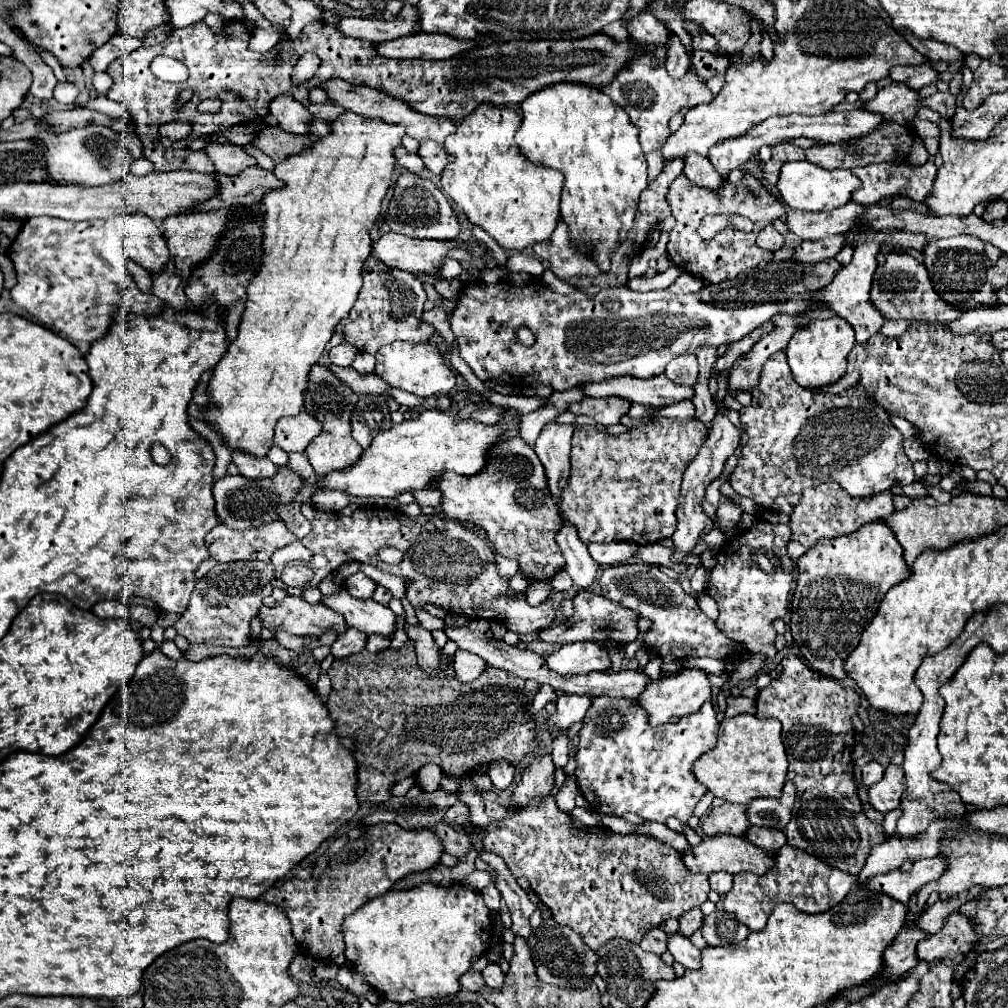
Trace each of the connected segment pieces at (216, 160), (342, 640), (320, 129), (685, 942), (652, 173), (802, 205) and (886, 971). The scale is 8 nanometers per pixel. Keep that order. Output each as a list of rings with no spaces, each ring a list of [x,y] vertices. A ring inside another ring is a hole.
[[[208,141],[206,147],[204,147],[204,153],[208,155],[208,159],[214,163],[216,171],[218,173],[224,173],[224,175],[236,175],[238,171],[254,165],[256,161],[246,155],[240,147],[236,145],[220,145],[220,143],[212,143]]]
[[[352,627],[342,633],[330,647],[330,653],[334,655],[334,659],[342,659],[346,655],[352,655],[352,653],[358,653],[362,651],[366,645],[366,635],[362,635],[362,631],[354,631]]]
[[[314,117],[314,121],[310,121],[310,135],[314,135],[314,137],[326,137],[330,133],[330,127],[328,127],[328,123],[326,121],[322,121],[322,119],[316,119]]]
[[[680,933],[668,935],[668,951],[684,967],[688,967],[688,969],[698,969],[700,967],[700,949],[694,947],[688,937],[684,937]]]
[[[661,146],[652,151],[652,153],[645,154],[647,161],[648,182],[653,181],[662,170],[662,153]]]
[[[788,161],[782,165],[778,183],[776,183],[782,201],[796,211],[832,211],[850,201],[854,189],[860,187],[858,177],[854,177],[848,169],[822,169],[818,165],[810,165],[808,161]]]
[[[902,929],[896,935],[896,939],[886,947],[882,957],[882,975],[880,975],[882,979],[886,979],[886,983],[890,979],[894,981],[898,975],[904,975],[908,969],[912,969],[918,963],[914,951],[916,951],[916,943],[924,937],[928,937],[928,933]]]

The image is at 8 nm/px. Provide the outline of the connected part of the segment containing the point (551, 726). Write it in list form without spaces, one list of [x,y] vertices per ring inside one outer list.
[[[562,695],[558,697],[558,703],[556,703],[556,713],[552,713],[546,721],[546,727],[548,731],[552,733],[554,729],[568,729],[572,727],[574,723],[582,721],[588,707],[590,707],[590,699],[586,697],[580,697],[580,695]]]

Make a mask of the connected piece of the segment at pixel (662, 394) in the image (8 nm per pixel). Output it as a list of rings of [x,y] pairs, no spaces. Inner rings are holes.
[[[626,375],[626,377],[604,379],[602,383],[584,383],[580,389],[586,397],[616,395],[628,399],[630,403],[640,403],[644,407],[662,407],[694,397],[694,389],[678,387],[666,375],[656,375],[652,379],[634,379]]]

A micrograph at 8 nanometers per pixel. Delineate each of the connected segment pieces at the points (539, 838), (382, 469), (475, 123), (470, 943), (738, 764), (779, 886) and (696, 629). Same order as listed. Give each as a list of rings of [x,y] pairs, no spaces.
[[[462,781],[460,789],[462,801],[470,805],[470,823],[482,829],[484,849],[500,855],[508,863],[516,879],[526,877],[540,901],[552,911],[552,917],[560,925],[568,925],[570,929],[574,929],[582,937],[582,941],[594,951],[598,951],[598,947],[612,937],[622,937],[630,939],[632,943],[640,943],[646,931],[662,925],[662,919],[668,919],[670,915],[678,919],[688,909],[700,907],[708,897],[708,875],[690,873],[682,863],[680,853],[672,847],[660,845],[658,841],[646,835],[618,835],[602,825],[588,827],[574,819],[570,813],[560,811],[556,805],[558,785],[554,785],[548,797],[534,801],[518,815],[504,821],[494,821],[486,815],[484,801],[474,799],[476,787],[470,781]]]
[[[428,409],[422,411],[418,419],[406,419],[398,425],[394,425],[388,431],[378,433],[370,447],[364,449],[360,455],[358,463],[342,469],[342,471],[330,471],[324,477],[320,477],[314,483],[314,489],[338,489],[346,491],[352,497],[396,497],[406,491],[416,491],[416,489],[426,489],[438,475],[446,469],[458,473],[458,475],[474,475],[476,471],[482,471],[484,467],[484,455],[490,445],[494,445],[502,437],[502,429],[498,425],[482,425],[472,419],[460,419],[448,413],[442,413],[438,409]]]
[[[480,103],[456,125],[456,133],[444,141],[452,161],[444,167],[440,185],[470,219],[488,231],[500,247],[522,251],[552,235],[560,219],[560,191],[564,176],[558,169],[532,163],[514,143],[520,115],[512,105]]]
[[[422,883],[408,891],[388,891],[366,901],[354,915],[344,919],[342,935],[348,963],[356,971],[362,971],[380,995],[396,1003],[408,1003],[414,999],[444,997],[460,991],[458,979],[470,969],[470,961],[486,953],[490,945],[492,919],[482,895],[470,891],[466,885],[452,883],[440,887],[436,883]]]
[[[740,713],[720,723],[718,743],[694,763],[694,775],[716,797],[732,803],[748,803],[756,797],[778,797],[786,781],[786,751],[782,743],[782,725],[778,719],[758,719]]]
[[[784,845],[774,855],[774,865],[764,875],[738,873],[734,875],[734,887],[724,897],[724,909],[734,913],[750,931],[760,931],[766,927],[768,915],[778,903],[794,903],[804,913],[824,913],[826,909],[838,905],[856,887],[856,877],[852,873],[840,871],[822,863],[814,855]]]
[[[618,563],[602,571],[600,577],[602,595],[610,601],[620,603],[622,607],[634,611],[640,617],[652,621],[646,637],[644,647],[650,649],[654,655],[666,657],[674,655],[678,659],[686,657],[714,657],[714,659],[728,659],[730,655],[740,655],[744,645],[726,637],[714,621],[710,621],[698,607],[692,595],[686,595],[684,589],[670,579],[660,567],[648,563]]]

